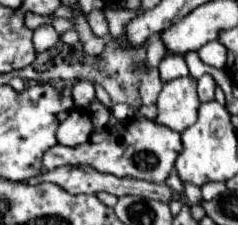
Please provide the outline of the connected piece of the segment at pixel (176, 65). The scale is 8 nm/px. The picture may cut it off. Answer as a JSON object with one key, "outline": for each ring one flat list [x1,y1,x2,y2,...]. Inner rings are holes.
{"outline":[[167,55,159,63,159,73,161,73,163,81,171,81,171,79,189,75,189,69,187,69,187,63,185,63,185,59,181,55]]}

